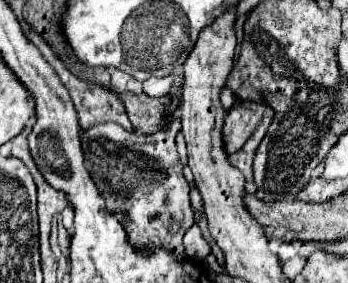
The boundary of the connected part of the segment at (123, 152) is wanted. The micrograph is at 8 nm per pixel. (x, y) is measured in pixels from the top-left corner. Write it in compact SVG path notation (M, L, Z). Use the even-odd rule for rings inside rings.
M178 112L170 120L168 128L154 134L134 134L126 132L122 126L112 122L102 122L84 132L82 148L84 162L92 180L104 192L116 200L116 204L106 204L108 212L120 220L128 232L130 242L148 250L154 246L164 246L178 258L182 258L182 236L194 224L194 212L190 208L190 190L182 174L182 164L176 154L174 136L180 130Z

